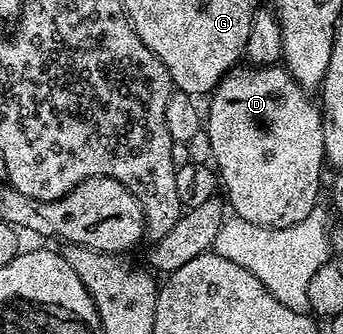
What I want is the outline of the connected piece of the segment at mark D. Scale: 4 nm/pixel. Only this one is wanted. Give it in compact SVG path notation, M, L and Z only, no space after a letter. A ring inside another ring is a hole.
M240 65L225 75L224 80L217 85L215 91L210 96L208 111L206 107L206 135L208 131L208 143L212 146L212 155L216 158L214 162L215 170L218 172L219 182L228 190L226 194L227 202L230 204L237 216L254 225L263 227L289 227L298 221L302 221L318 205L316 199L320 195L320 170L326 167L324 158L324 117L319 106L312 104L313 96L304 88L299 87L292 79L292 74L283 65L273 65L271 67L254 67L251 65Z

